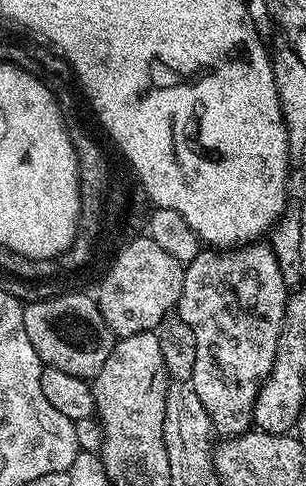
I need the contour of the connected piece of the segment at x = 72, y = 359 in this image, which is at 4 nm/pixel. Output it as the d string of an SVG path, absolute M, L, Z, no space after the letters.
M66 290L58 295L34 299L37 300L34 304L26 303L23 326L42 365L92 381L99 370L103 370L103 362L107 362L107 354L111 354L115 337L103 318L98 301L84 294L81 290Z

